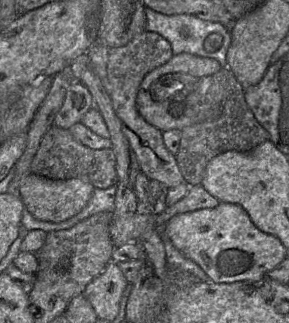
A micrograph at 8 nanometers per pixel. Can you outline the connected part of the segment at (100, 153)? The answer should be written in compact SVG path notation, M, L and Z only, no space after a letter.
M55 126L51 127L42 138L31 163L31 172L58 180L79 178L100 189L106 189L118 183L116 157L112 148L90 148L75 139L69 129Z

